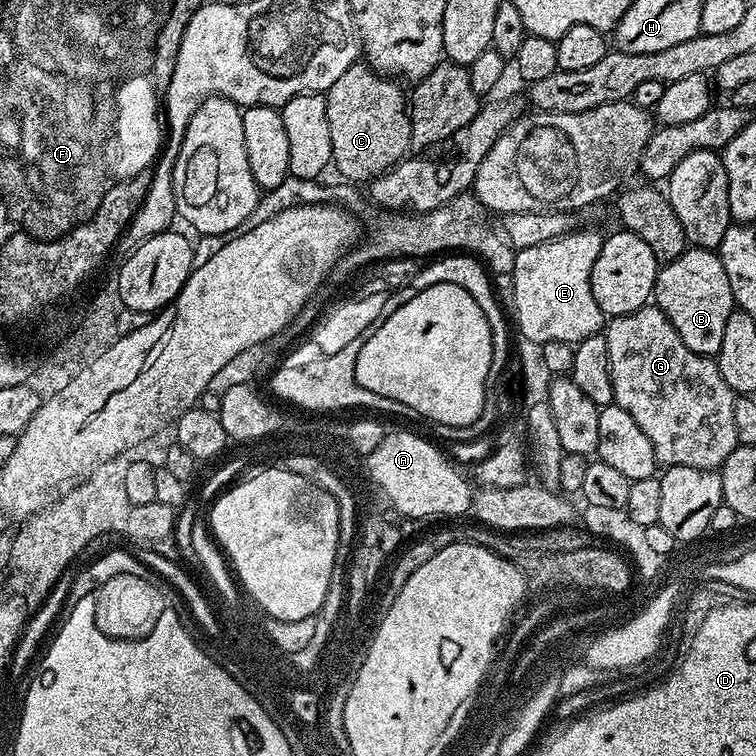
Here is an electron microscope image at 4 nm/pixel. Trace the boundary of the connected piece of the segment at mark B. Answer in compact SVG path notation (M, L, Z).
M688 246L678 258L663 265L656 273L654 303L670 318L670 326L678 330L678 338L682 338L690 350L715 357L722 346L726 318L730 318L734 303L725 267L713 249Z

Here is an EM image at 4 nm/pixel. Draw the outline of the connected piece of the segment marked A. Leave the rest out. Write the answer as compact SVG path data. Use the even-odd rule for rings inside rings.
M399 430L400 432L389 431L383 438L382 442L378 442L378 450L373 452L366 457L366 464L368 464L368 472L372 475L372 480L381 488L382 491L388 495L387 503L397 508L404 518L410 518L413 516L414 519L420 520L423 516L460 516L463 512L467 513L472 506L472 497L474 495L474 488L471 483L467 484L466 481L460 477L460 472L439 452L437 445L433 441L424 439L423 436L417 436L414 432L409 432L407 430Z

